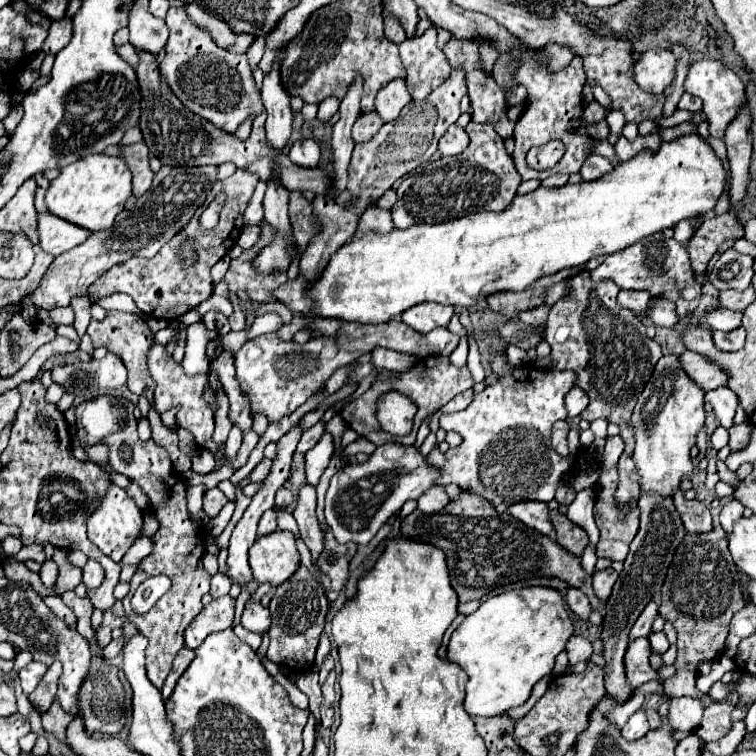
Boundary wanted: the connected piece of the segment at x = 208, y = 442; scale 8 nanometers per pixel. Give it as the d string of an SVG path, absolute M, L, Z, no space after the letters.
M154 343L152 349L150 349L150 355L148 355L148 367L150 367L150 373L152 373L152 379L156 381L156 391L154 391L154 403L156 403L156 409L158 413L166 411L166 409L176 409L176 421L180 427L188 429L198 447L206 447L210 449L212 453L216 451L216 445L212 443L212 433L214 433L214 415L212 415L212 409L204 403L202 399L202 387L206 383L206 375L198 375L198 377L186 377L184 371L182 371L182 365L174 363L172 357L166 355L164 347L160 343Z

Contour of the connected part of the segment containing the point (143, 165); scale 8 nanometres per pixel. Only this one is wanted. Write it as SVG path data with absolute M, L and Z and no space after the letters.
M144 141L134 143L134 145L126 145L122 151L122 157L126 159L130 171L132 171L132 185L134 185L134 195L140 197L144 195L150 185L152 185L152 177L154 171L148 165L148 147Z

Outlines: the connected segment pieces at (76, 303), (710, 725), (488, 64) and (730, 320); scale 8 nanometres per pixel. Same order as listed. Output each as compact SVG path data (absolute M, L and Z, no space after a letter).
M74 297L72 305L70 305L76 313L76 321L74 327L78 331L79 339L86 333L86 327L90 323L90 299L88 297Z
M716 701L710 707L706 707L704 717L700 721L700 727L696 729L696 733L706 741L718 741L722 739L730 727L732 727L732 709L734 705L728 701Z
M480 41L480 63L484 65L484 71L490 75L492 67L496 63L496 51L492 49L492 45L488 45L488 41Z
M712 309L708 315L708 323L712 325L712 329L718 331L730 331L742 327L742 319L744 319L742 311L728 311L728 309Z

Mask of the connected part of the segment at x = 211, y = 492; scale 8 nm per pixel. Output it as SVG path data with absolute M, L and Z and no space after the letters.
M218 487L208 489L206 495L204 495L204 511L206 511L208 517L216 517L218 511L220 511L226 503L228 503L228 499L226 499L226 495L224 495Z

